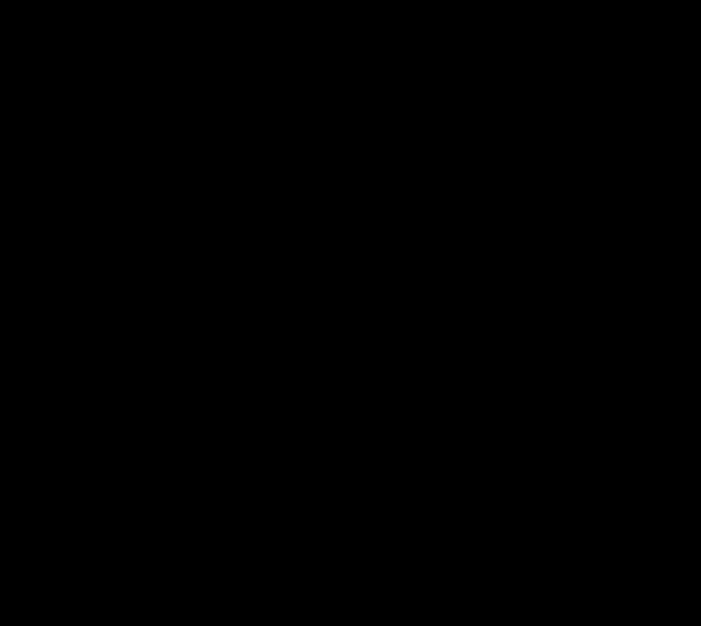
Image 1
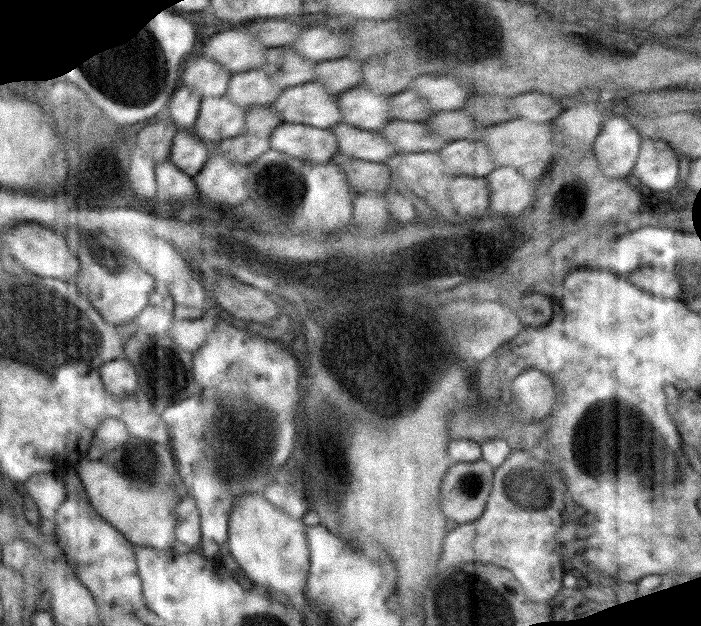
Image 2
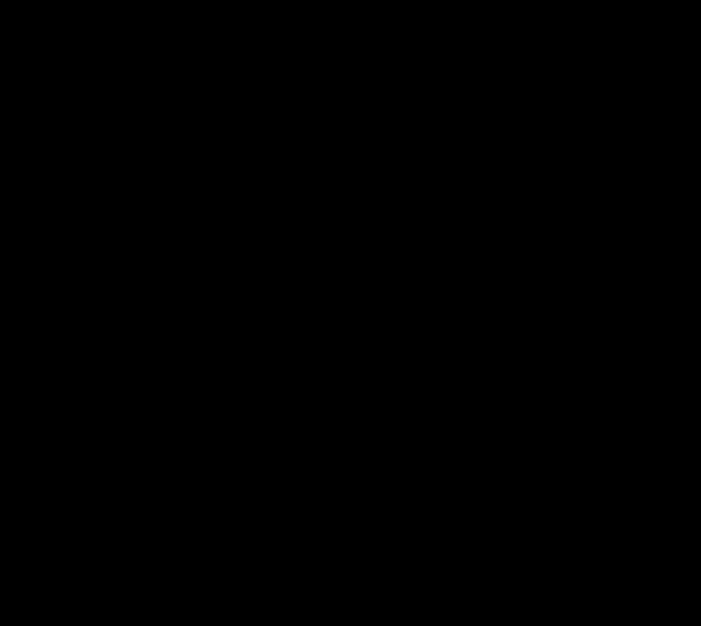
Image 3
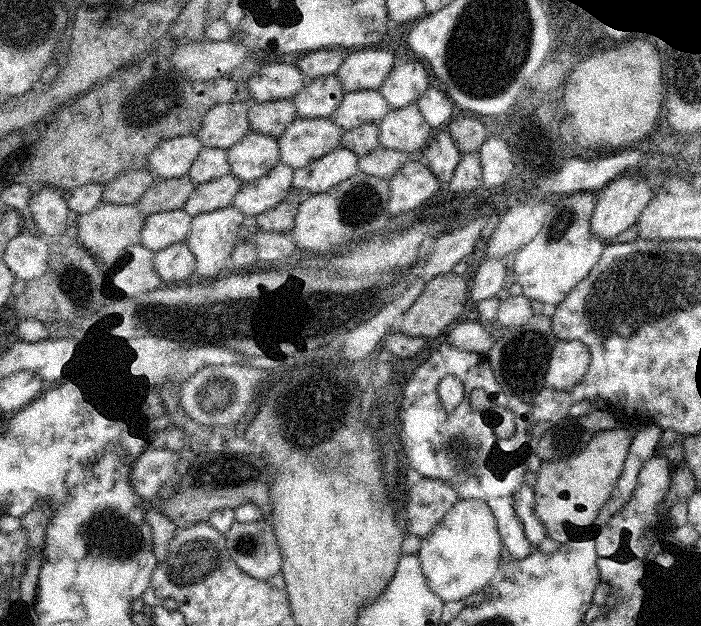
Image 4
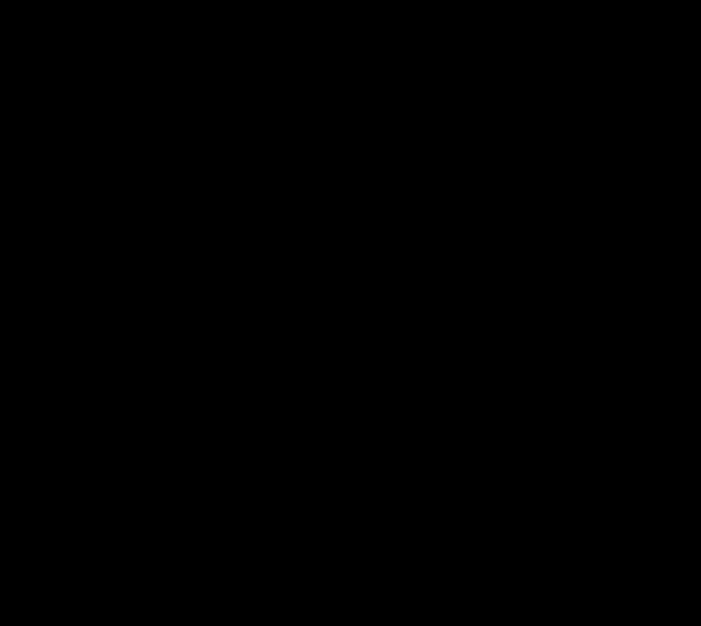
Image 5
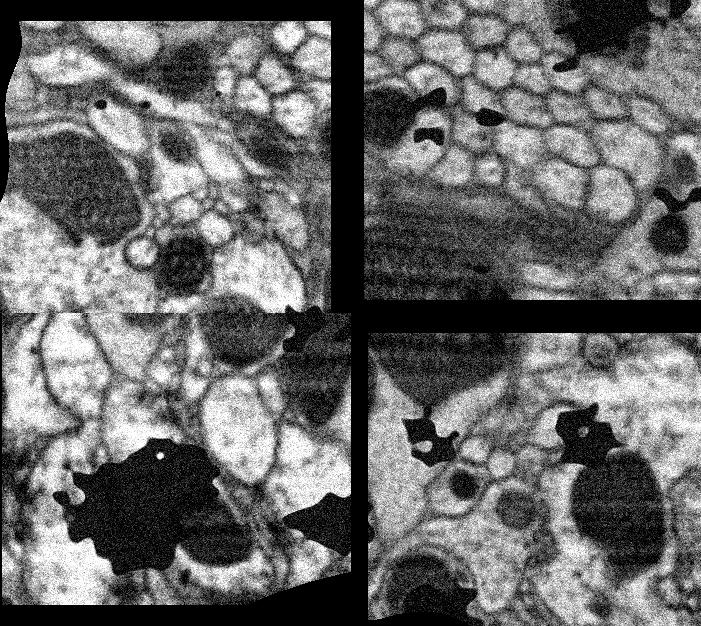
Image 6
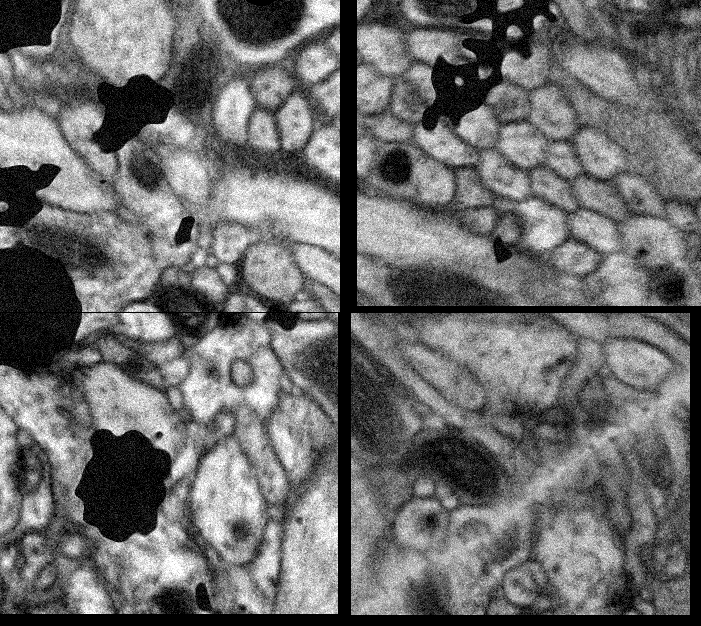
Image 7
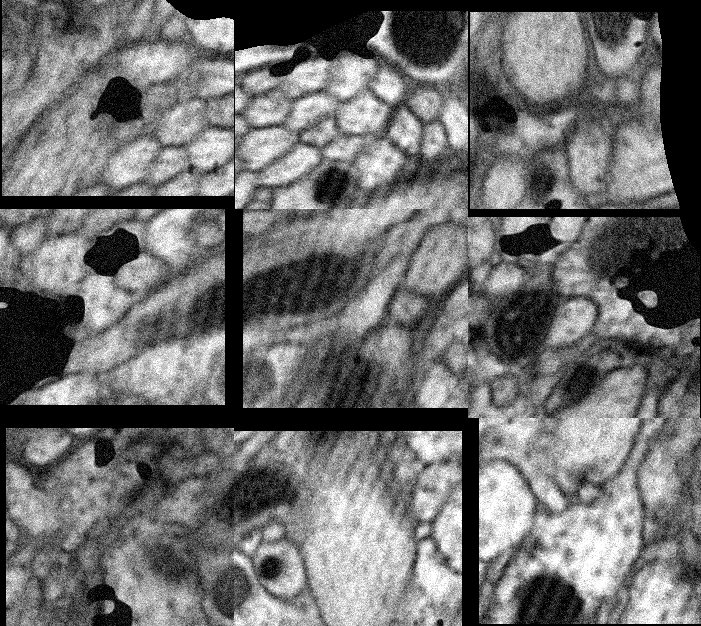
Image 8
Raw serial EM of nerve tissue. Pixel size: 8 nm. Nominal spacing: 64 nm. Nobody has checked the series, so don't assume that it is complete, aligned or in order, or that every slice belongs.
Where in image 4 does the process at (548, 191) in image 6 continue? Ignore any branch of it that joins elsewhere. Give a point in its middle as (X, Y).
(177, 264)

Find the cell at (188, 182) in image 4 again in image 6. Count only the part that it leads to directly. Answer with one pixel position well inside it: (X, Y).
(568, 111)

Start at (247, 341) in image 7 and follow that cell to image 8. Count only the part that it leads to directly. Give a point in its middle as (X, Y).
(505, 427)

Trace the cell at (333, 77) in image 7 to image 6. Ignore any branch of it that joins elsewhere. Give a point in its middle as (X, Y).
(316, 60)

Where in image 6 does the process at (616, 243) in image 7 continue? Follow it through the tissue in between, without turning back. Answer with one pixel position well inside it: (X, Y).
(576, 147)

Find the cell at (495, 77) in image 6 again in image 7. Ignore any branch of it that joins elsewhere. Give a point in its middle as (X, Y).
(524, 146)

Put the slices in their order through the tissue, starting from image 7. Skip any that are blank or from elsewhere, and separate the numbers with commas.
7, 8, 4, 2, 6

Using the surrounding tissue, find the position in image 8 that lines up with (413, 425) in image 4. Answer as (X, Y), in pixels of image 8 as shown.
(425, 397)

